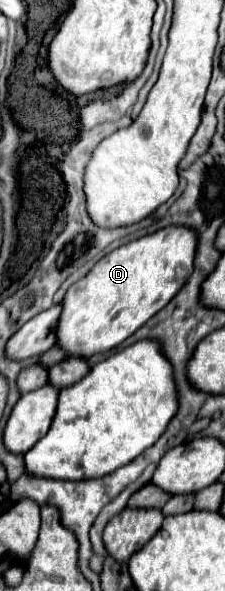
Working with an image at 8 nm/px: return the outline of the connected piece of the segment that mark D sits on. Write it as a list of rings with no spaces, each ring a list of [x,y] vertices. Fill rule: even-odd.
[[[167,226],[149,236],[143,236],[125,246],[119,246],[117,250],[103,256],[85,278],[75,282],[67,290],[63,300],[65,310],[63,310],[63,318],[59,326],[57,344],[65,348],[69,356],[83,356],[83,358],[91,358],[97,352],[107,352],[119,346],[133,332],[137,332],[151,316],[155,316],[163,306],[167,306],[173,300],[173,296],[185,286],[185,282],[193,274],[197,246],[199,246],[199,232],[195,234],[195,228]]]

